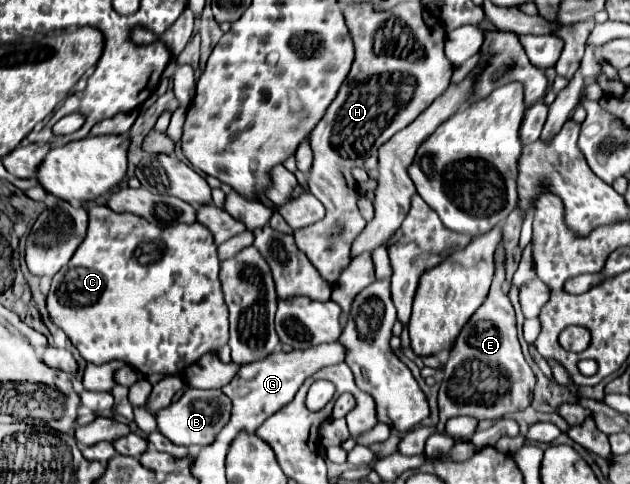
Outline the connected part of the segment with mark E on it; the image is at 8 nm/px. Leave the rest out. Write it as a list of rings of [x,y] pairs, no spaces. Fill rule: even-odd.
[[[503,248],[497,250],[495,262],[497,262],[497,270],[495,270],[491,290],[485,302],[473,314],[473,318],[469,318],[469,322],[463,326],[461,334],[457,336],[457,342],[453,344],[449,352],[449,360],[445,364],[445,376],[439,388],[439,430],[443,430],[445,422],[455,416],[471,416],[477,420],[501,418],[509,412],[525,410],[531,404],[535,376],[521,354],[517,328],[515,328],[515,312],[503,290],[503,284],[505,284]],[[471,366],[483,366],[483,368],[477,368],[477,370],[483,370],[479,372],[481,378],[475,376],[475,380],[471,380],[473,378]],[[477,382],[509,382],[509,390],[505,390],[503,394],[497,394],[495,402],[491,406],[485,406],[477,398]]]

